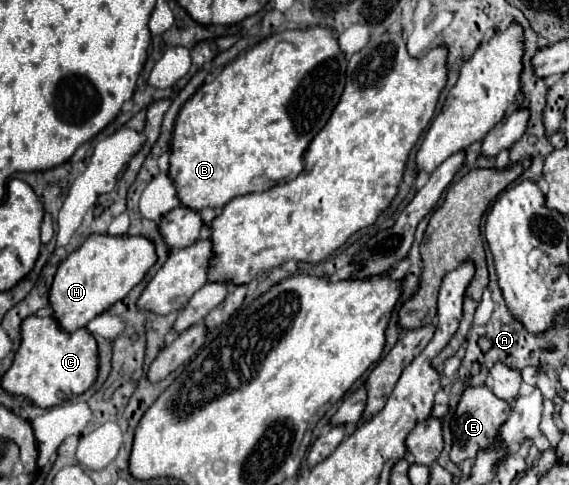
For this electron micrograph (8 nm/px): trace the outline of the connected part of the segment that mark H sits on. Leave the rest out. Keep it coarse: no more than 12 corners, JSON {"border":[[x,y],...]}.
{"border":[[91,234],[57,268],[49,302],[79,330],[157,262],[147,236]]}

